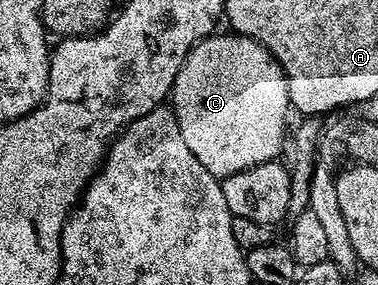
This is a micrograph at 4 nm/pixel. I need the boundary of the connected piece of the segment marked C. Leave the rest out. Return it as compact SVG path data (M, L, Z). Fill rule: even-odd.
M231 31L213 32L211 37L197 43L186 55L182 67L172 84L170 108L178 119L182 139L194 154L194 159L210 171L210 175L226 178L238 175L258 163L275 161L284 145L284 120L290 114L288 88L282 67L272 57L266 46L252 37Z

